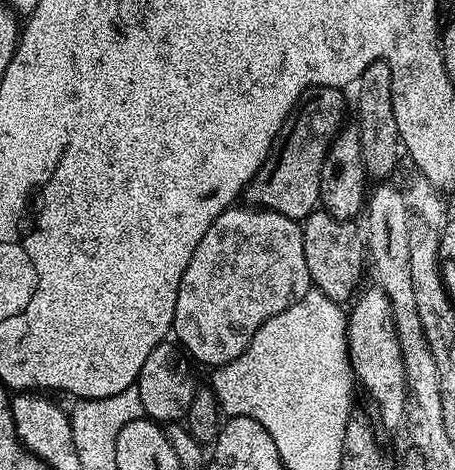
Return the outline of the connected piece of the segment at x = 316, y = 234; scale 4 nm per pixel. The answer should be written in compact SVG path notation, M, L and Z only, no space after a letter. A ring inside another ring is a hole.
M321 208L313 210L301 223L311 287L339 304L349 303L355 297L358 281L362 278L362 266L364 270L364 234L354 225L353 221L336 220Z

